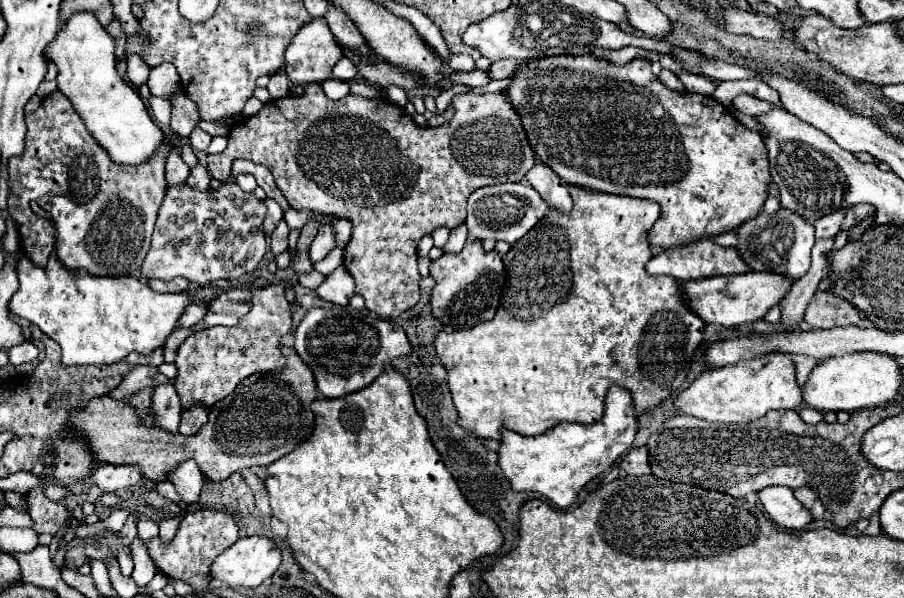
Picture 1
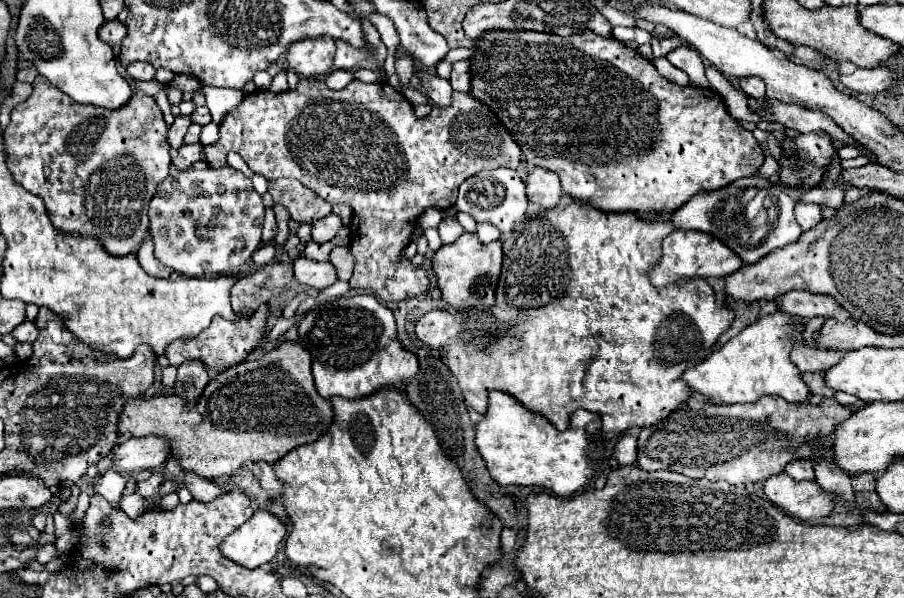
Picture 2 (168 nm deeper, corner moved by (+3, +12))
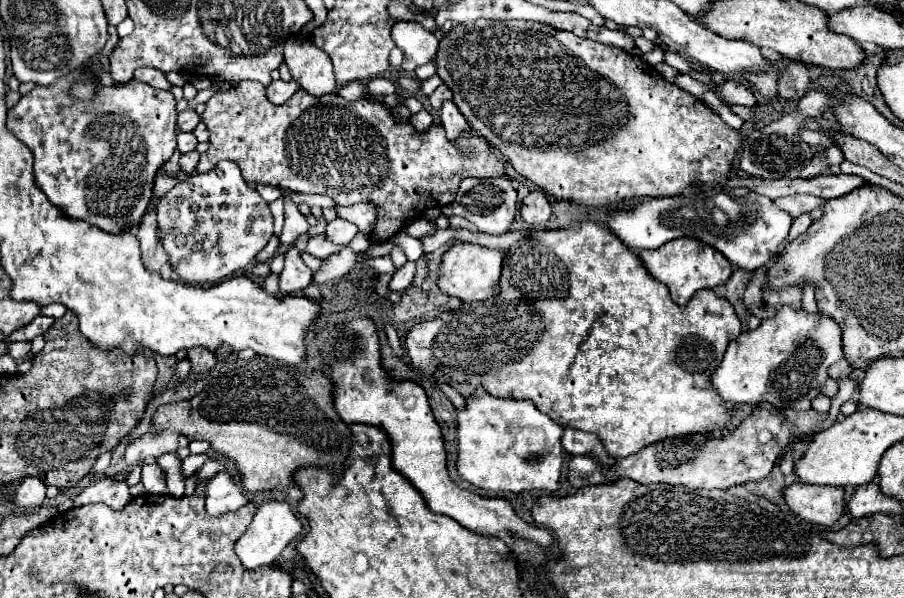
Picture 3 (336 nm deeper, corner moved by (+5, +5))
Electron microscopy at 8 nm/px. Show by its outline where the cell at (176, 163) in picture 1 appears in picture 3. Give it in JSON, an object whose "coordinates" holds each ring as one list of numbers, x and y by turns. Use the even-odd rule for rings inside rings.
{"coordinates":[[186,109,186,111,178,113,178,129,180,131,194,131,200,121,202,119,200,119,200,115,194,109]]}

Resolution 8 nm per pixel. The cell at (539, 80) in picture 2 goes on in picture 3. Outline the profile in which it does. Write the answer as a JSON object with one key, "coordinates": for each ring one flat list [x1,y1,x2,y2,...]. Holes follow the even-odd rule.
{"coordinates":[[478,19,474,23,456,23,438,45,438,53,432,59,436,63,436,75,450,87,452,101,460,109,460,113,468,119,472,131,480,133,502,157,520,173,522,177,534,181,540,189,554,195,556,199,570,199,584,205,610,205,614,201,624,201,632,197,672,197,682,195,694,183,724,183,728,179,732,161,740,147,740,133,728,127,708,105,704,105,698,97,680,91,674,83,664,81,656,69,646,63,642,57,626,53,618,47,604,45,598,41,576,37,570,31,558,31,550,25,534,23,534,21,490,21]]}

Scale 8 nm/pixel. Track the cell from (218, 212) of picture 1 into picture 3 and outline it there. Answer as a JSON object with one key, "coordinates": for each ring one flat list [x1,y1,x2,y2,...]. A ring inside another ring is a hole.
{"coordinates":[[220,161,212,171,204,175,192,175,186,181,170,189,158,203,158,227,162,231,162,243,170,255,170,265,186,283,218,283,232,277,238,269,252,263,252,259,266,247,272,231,272,213,260,193,250,187,236,163]]}

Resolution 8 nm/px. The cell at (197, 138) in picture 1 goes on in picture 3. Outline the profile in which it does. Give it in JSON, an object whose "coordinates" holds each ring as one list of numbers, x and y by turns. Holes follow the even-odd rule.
{"coordinates":[[178,133,178,151,180,153,190,153,198,145,194,133]]}

